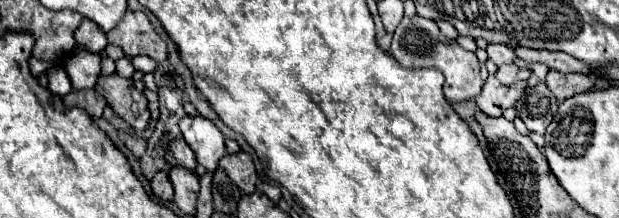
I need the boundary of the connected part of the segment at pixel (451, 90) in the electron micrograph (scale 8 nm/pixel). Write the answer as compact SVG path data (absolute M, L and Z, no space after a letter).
M421 16L407 18L399 22L393 44L391 44L391 56L405 68L439 68L445 76L445 98L447 102L461 102L461 100L473 100L483 86L483 80L479 78L479 60L473 52L463 50L455 40L445 38L435 20L427 20Z

